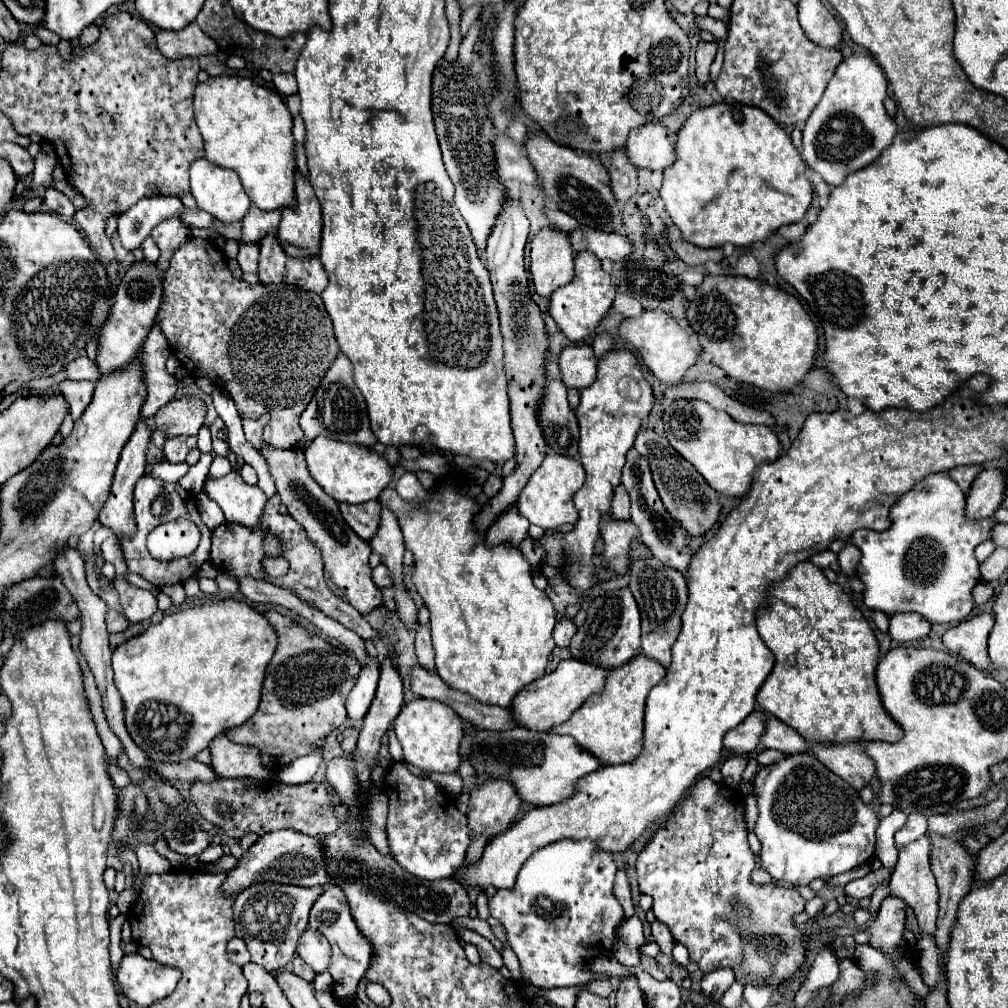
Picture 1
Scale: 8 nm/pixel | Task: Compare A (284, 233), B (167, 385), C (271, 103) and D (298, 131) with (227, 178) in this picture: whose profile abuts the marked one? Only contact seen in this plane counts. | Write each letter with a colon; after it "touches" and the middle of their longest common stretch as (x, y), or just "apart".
A: apart
B: apart
C: touches (235, 172)
D: apart

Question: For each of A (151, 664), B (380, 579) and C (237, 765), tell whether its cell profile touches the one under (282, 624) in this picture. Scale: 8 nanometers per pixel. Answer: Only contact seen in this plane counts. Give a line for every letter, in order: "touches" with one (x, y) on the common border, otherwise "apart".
A: touches (264, 674)
B: apart
C: touches (251, 746)

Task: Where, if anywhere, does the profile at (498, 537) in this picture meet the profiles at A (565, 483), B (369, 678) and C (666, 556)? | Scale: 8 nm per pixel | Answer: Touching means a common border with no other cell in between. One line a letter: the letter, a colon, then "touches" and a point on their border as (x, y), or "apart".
A: touches (522, 515)
B: apart
C: apart

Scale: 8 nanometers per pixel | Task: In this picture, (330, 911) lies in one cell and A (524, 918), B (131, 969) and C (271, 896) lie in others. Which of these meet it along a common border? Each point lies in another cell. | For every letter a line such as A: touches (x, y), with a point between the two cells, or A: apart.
A: apart
B: apart
C: touches (311, 906)

